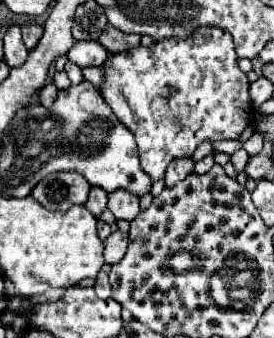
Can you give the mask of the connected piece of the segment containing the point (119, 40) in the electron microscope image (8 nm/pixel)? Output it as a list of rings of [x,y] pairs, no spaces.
[[[108,26],[100,40],[98,40],[110,54],[118,54],[118,52],[126,52],[130,48],[136,48],[140,44],[140,36],[138,34],[124,34],[120,30],[116,30],[114,26]]]

